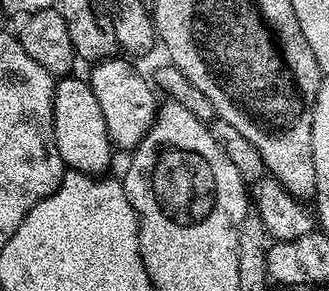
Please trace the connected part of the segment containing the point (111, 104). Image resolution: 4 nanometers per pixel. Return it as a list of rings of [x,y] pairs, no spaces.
[[[112,58],[98,61],[89,75],[89,83],[93,94],[97,94],[97,102],[101,105],[101,112],[105,114],[105,124],[109,130],[112,145],[116,149],[127,148],[133,150],[145,138],[145,134],[153,126],[157,111],[156,89],[152,81],[147,80],[130,64],[132,61]]]

